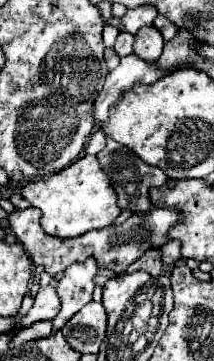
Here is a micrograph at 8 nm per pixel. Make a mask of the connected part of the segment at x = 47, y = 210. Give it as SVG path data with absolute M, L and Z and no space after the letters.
M85 155L65 167L63 171L39 179L39 181L29 181L23 187L23 197L37 209L41 209L41 227L53 235L53 237L79 237L91 229L103 229L111 225L121 209L117 205L117 193L111 185L111 179L107 173L101 169L99 161L95 155Z

